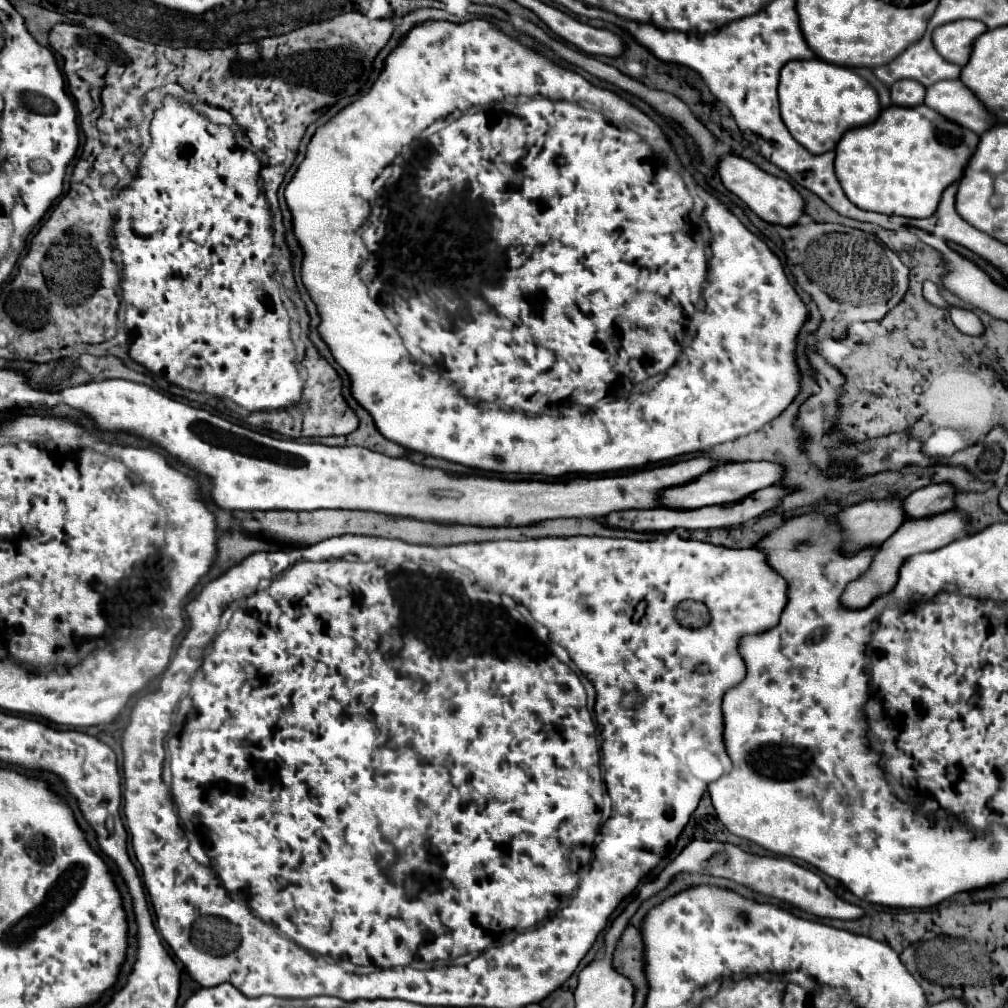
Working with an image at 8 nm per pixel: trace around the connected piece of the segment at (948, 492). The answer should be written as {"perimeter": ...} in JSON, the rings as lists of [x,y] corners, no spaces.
{"perimeter":[[[929,484],[925,488],[915,490],[905,498],[907,518],[925,518],[939,514],[943,510],[951,510],[955,506],[955,496],[959,490],[953,484]]]}

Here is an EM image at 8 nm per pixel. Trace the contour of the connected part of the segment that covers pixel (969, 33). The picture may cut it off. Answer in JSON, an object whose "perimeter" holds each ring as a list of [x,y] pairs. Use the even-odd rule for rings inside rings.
{"perimeter":[[[955,20],[933,30],[933,46],[947,62],[965,66],[975,38],[981,36],[985,30],[987,26],[983,22]]]}

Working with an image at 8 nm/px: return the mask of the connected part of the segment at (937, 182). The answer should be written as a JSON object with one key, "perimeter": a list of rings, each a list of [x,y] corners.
{"perimeter":[[[925,104],[915,108],[883,108],[877,122],[843,134],[835,152],[835,174],[847,198],[861,210],[907,218],[929,218],[941,192],[961,178],[979,136]]]}

